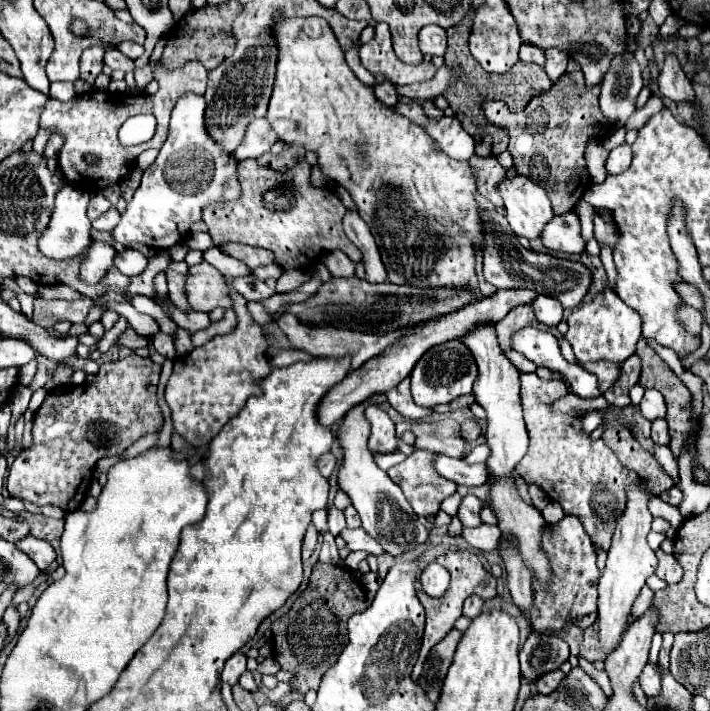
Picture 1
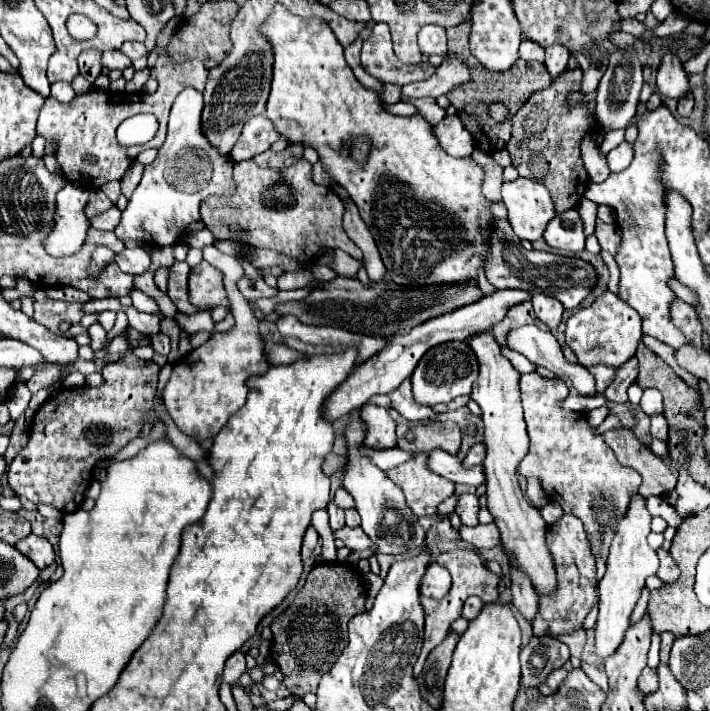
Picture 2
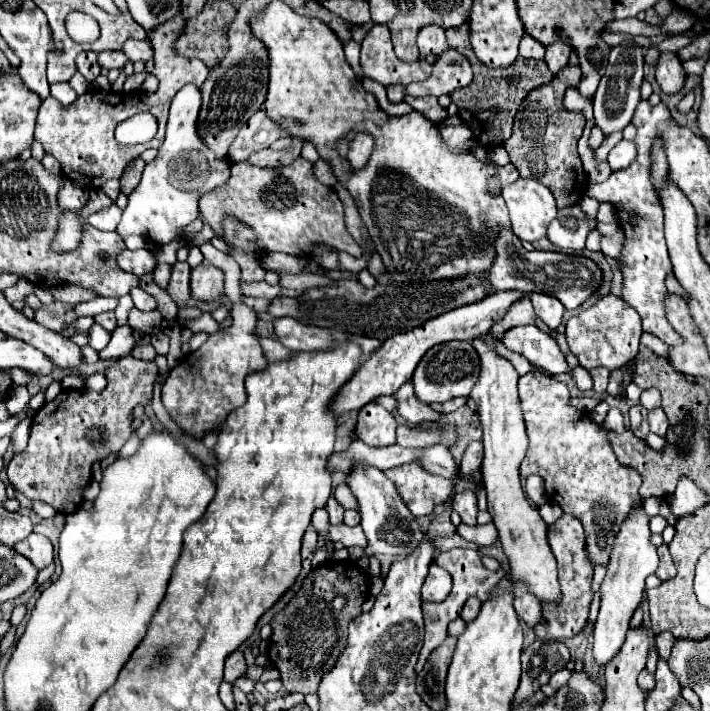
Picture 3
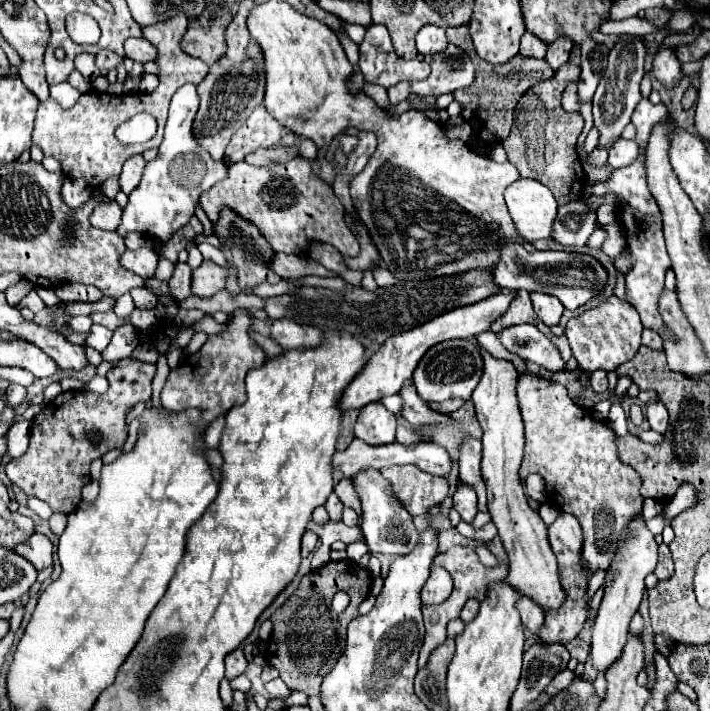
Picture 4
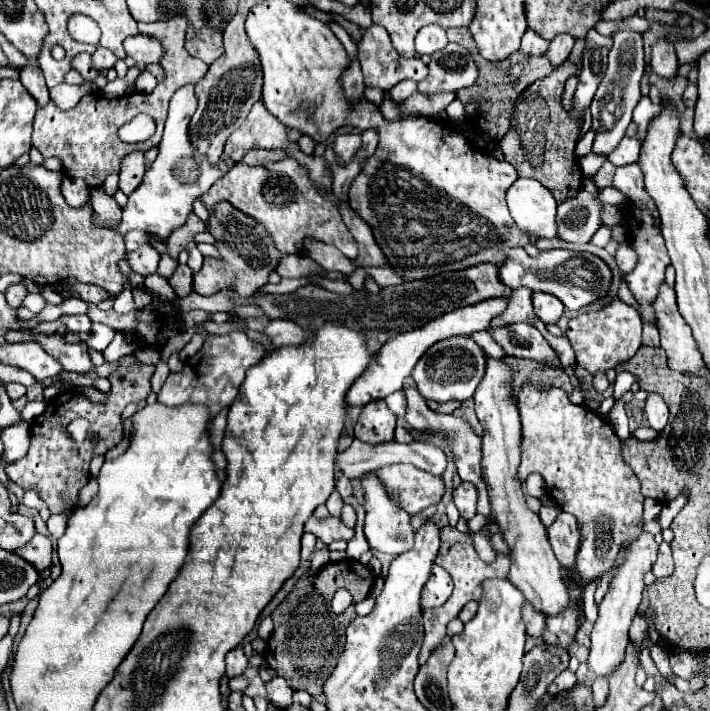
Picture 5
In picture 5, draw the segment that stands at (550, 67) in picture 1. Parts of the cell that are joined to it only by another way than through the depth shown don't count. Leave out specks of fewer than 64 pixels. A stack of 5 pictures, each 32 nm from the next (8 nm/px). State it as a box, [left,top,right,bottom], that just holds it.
[546,34,574,68]

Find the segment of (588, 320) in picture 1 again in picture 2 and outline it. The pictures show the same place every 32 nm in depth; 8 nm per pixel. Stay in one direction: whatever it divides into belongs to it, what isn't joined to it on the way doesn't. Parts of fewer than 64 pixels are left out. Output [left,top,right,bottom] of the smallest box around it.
[566,290,642,368]

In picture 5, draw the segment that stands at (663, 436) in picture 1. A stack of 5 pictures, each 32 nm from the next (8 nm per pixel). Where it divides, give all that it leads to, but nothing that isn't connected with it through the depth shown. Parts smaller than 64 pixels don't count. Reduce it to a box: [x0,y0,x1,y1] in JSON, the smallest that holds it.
[644,394,668,432]

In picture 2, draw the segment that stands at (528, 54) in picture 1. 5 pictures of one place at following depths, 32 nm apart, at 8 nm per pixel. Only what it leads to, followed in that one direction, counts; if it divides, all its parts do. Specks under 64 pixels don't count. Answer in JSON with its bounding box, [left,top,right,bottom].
[520,40,544,62]

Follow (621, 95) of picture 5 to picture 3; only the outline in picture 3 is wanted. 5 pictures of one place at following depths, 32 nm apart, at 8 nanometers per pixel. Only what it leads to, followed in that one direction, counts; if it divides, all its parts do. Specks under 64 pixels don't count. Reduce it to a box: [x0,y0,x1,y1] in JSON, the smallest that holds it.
[594,46,646,136]

